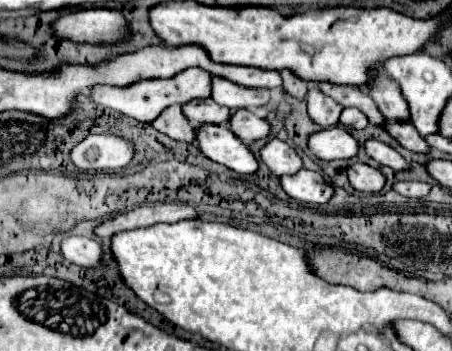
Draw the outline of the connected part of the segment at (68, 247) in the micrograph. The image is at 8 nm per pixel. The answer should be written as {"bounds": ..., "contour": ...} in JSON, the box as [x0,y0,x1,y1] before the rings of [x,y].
{"bounds":[60,236,102,268],"contour":[[[64,236],[60,242],[60,254],[68,262],[84,268],[100,266],[100,258],[102,258],[100,244],[92,238],[82,238],[82,236]]]}

